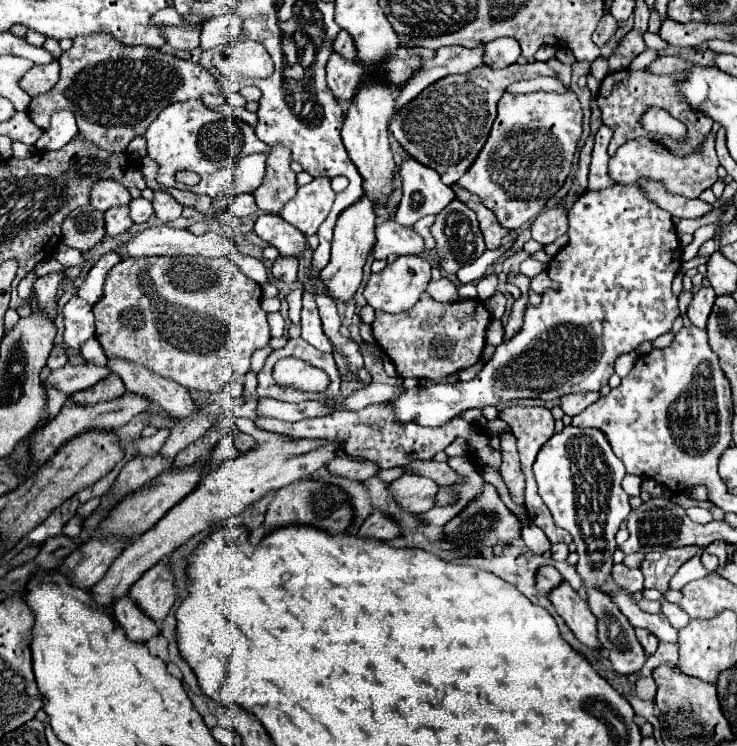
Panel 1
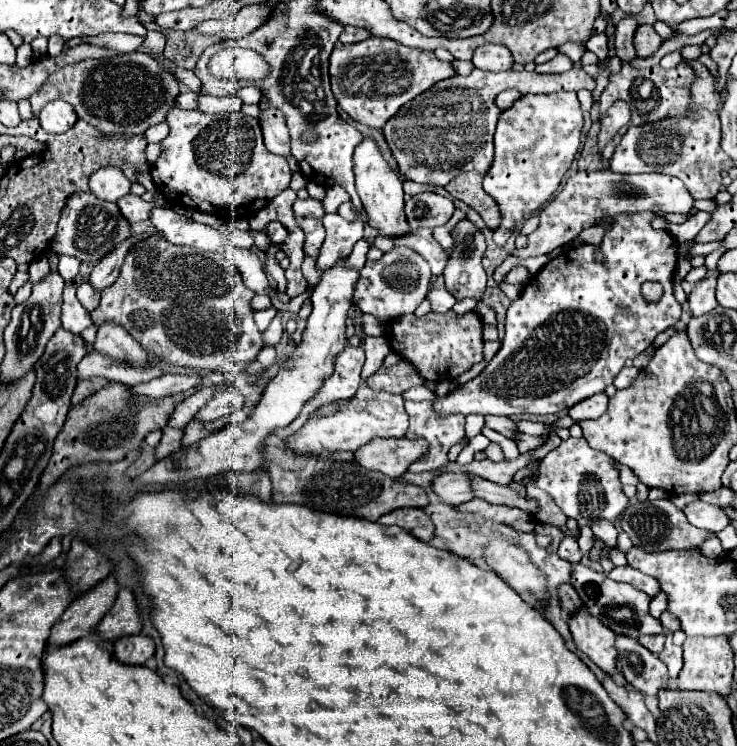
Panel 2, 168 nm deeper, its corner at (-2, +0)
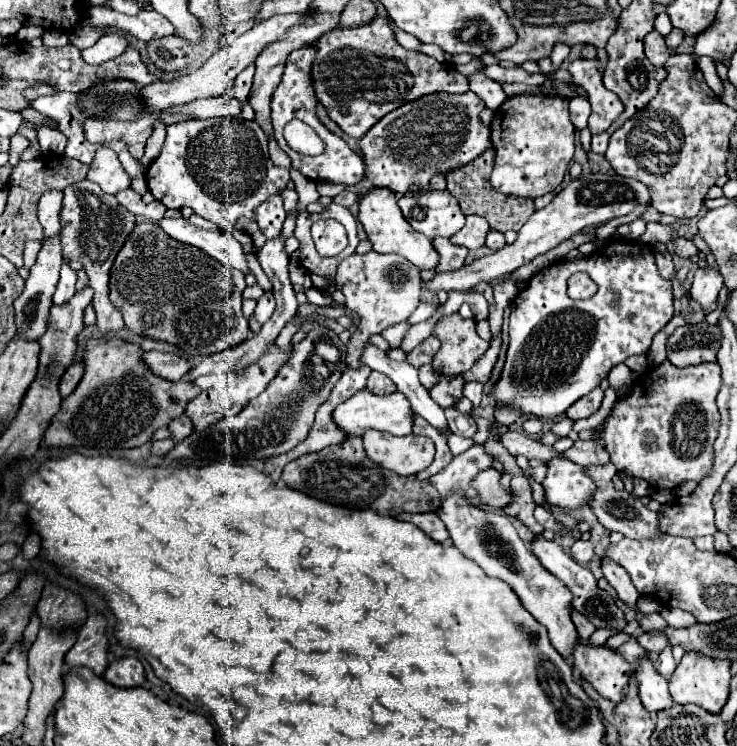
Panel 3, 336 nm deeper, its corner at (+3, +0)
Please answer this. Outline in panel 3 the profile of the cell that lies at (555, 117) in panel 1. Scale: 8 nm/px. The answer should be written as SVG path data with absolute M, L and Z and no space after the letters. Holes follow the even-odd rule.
M516 95L508 97L496 111L496 119L492 121L492 147L496 151L496 163L490 177L492 187L506 195L524 195L524 197L540 197L548 191L554 191L574 157L574 133L576 129L568 117L568 99L552 97L552 95Z

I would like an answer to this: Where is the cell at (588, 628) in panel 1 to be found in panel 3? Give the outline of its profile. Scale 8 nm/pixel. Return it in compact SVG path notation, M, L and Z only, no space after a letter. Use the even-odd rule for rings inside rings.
M578 643L574 651L574 671L578 677L586 679L604 699L614 703L622 701L624 687L630 683L632 667L616 651L602 645L590 647Z

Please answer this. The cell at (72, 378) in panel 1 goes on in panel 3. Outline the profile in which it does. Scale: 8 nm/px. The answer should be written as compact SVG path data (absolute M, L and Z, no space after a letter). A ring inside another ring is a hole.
M148 351L144 355L144 361L148 363L150 371L154 371L156 375L160 375L168 381L184 379L188 375L188 371L194 367L190 359L174 355L174 353L166 353L166 351Z

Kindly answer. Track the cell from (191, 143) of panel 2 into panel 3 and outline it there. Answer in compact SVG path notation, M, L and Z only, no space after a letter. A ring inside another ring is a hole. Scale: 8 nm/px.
M228 117L204 119L204 121L192 119L170 125L166 129L166 141L162 145L162 151L150 163L146 173L148 189L156 201L160 201L168 209L192 207L196 215L216 223L220 231L236 237L244 247L244 253L252 253L252 255L256 255L260 247L264 247L266 243L262 231L256 227L256 221L252 217L254 209L270 195L278 195L282 189L286 189L288 181L290 181L288 169L274 165L268 155L268 141L262 127L256 121L244 119L242 123L238 119L228 119Z

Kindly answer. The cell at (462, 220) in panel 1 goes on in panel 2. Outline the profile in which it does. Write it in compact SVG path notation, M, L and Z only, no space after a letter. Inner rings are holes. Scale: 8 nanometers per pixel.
M463 219L453 229L453 251L445 267L445 287L457 297L481 299L485 291L485 269L481 265L485 253L485 235L473 221Z

